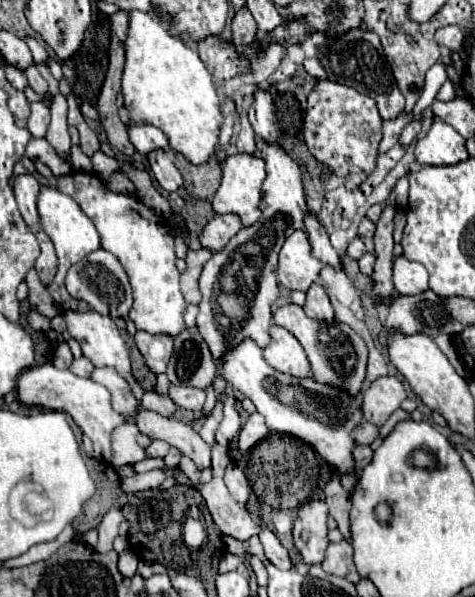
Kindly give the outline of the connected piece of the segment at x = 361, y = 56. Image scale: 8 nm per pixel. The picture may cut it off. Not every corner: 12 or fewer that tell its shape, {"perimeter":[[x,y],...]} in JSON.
{"perimeter":[[361,27],[301,43],[311,77],[375,99],[383,119],[405,97],[377,33]]}

